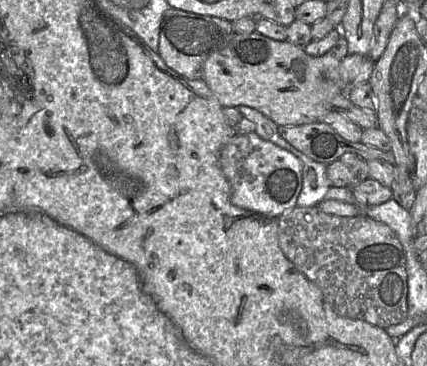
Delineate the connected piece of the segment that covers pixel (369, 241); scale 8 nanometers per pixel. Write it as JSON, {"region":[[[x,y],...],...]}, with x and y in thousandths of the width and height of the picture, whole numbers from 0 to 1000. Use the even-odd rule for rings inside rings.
{"region":[[[693,563],[651,593],[651,656],[667,702],[754,795],[796,863],[850,874],[899,902],[953,869],[951,699],[930,642],[904,612],[855,585],[799,593],[759,582],[745,563]]]}

